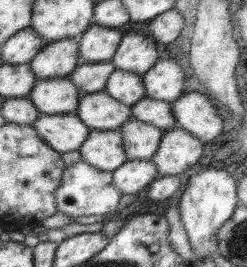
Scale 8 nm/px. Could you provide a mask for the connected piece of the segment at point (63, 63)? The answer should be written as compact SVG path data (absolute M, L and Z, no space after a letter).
M68 38L62 39L62 41L54 41L54 43L46 43L46 47L36 57L32 58L30 65L38 79L50 79L69 76L81 62L78 40Z

